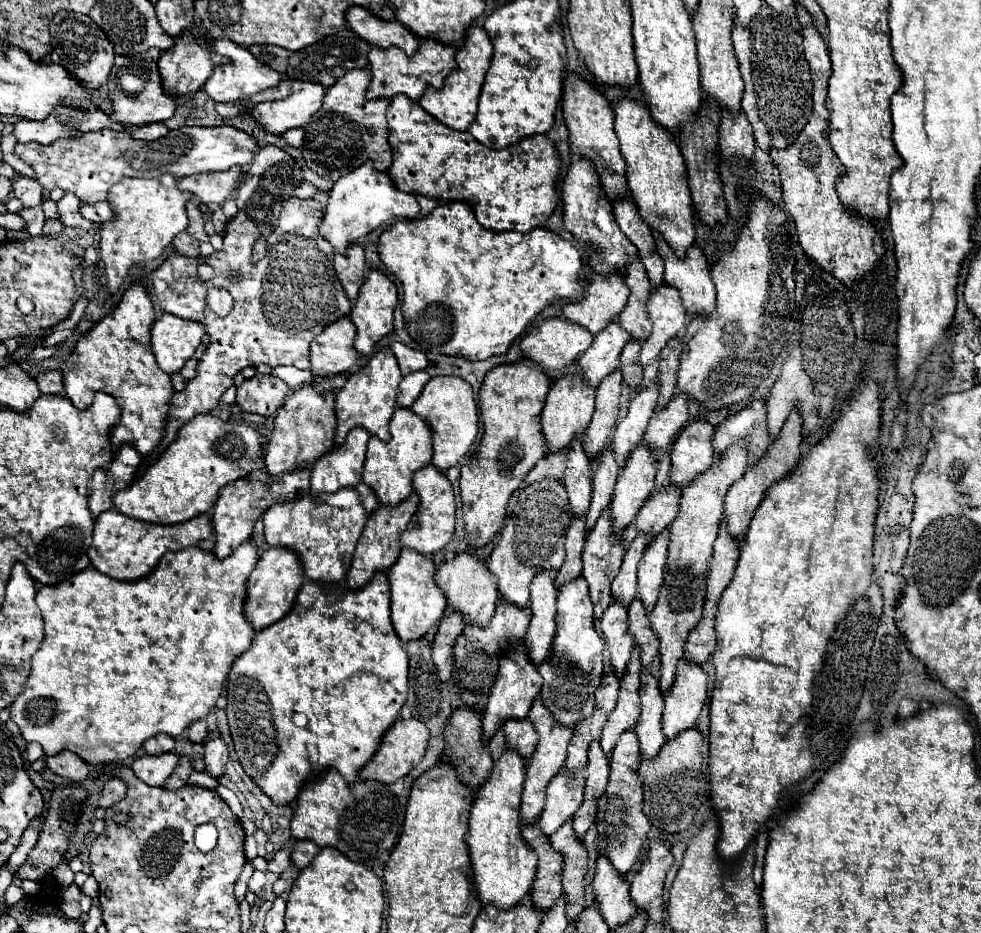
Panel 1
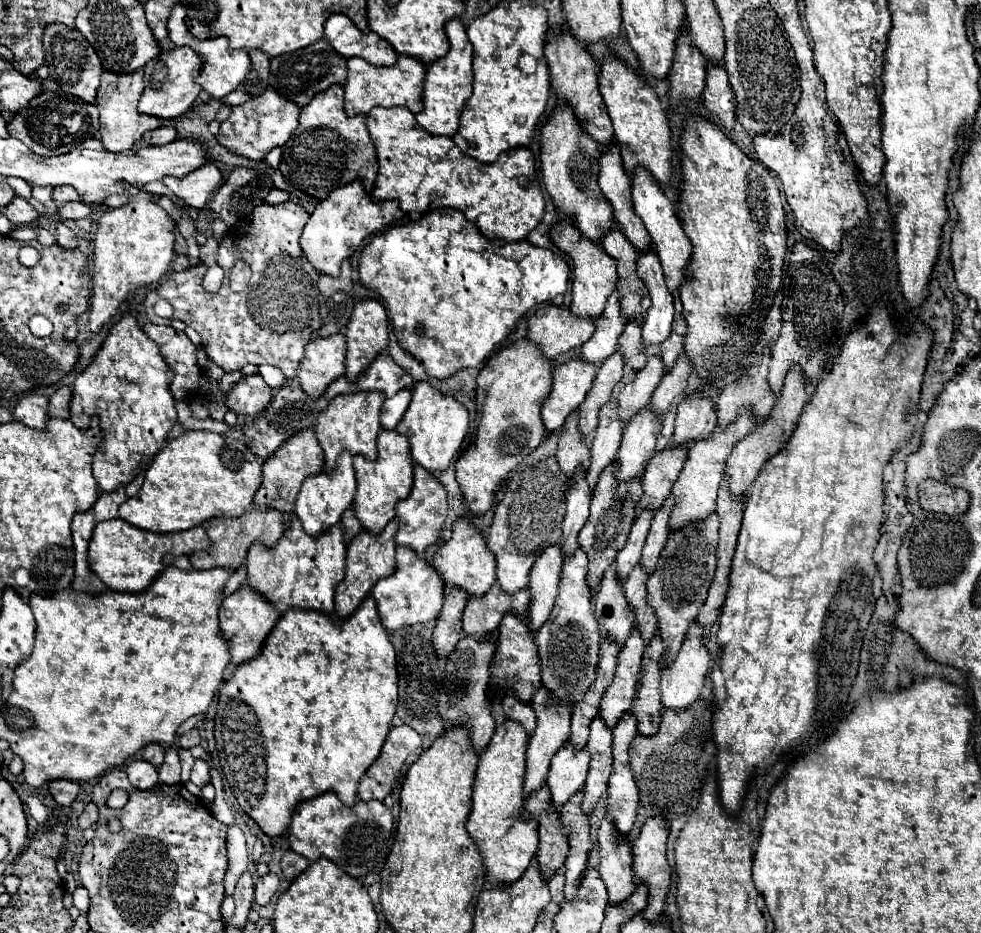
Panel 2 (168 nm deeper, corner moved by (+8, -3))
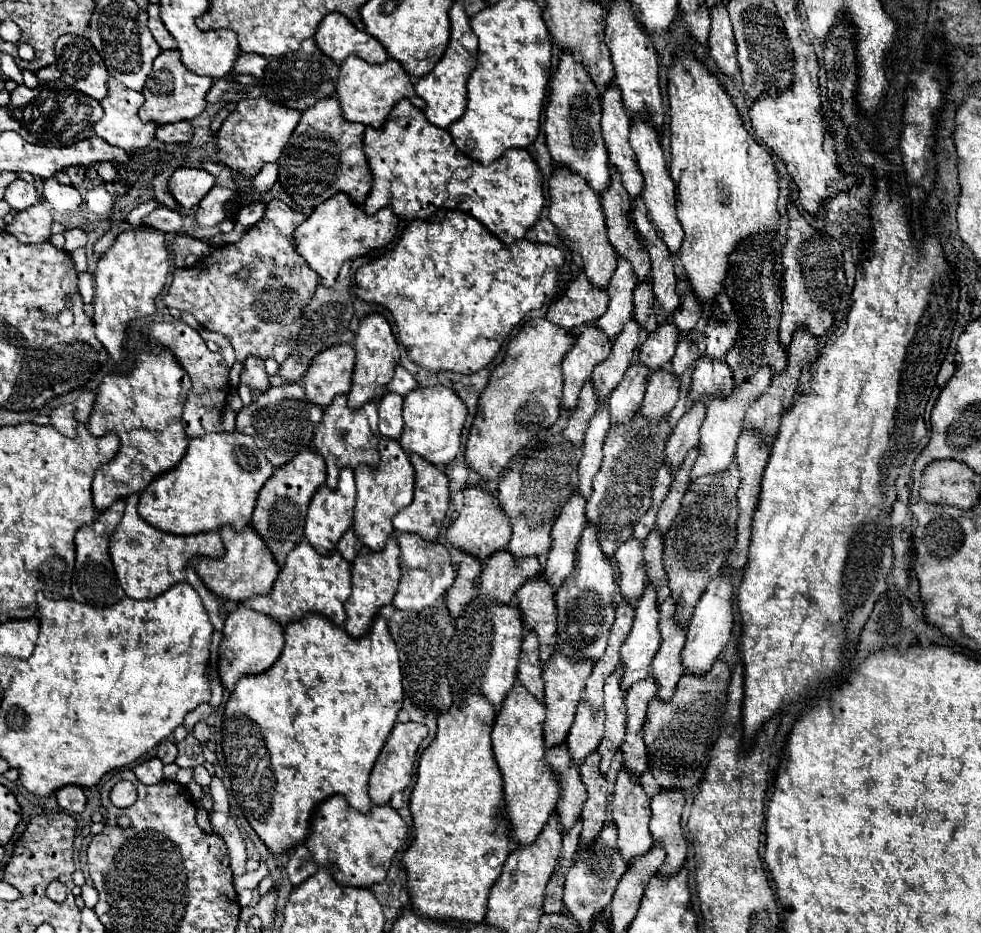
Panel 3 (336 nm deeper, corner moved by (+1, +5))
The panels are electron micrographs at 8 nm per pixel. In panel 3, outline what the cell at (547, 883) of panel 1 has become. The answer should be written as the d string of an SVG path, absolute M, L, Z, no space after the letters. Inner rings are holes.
M565 743L547 749L545 757L547 757L547 763L555 769L557 779L561 783L561 797L557 801L555 811L557 811L561 825L563 825L563 831L567 831L579 819L581 807L587 799L587 791L585 791L585 785L581 781L579 767L573 765Z

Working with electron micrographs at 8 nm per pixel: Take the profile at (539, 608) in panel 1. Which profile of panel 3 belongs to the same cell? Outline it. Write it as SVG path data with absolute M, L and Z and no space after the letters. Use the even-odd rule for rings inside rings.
M573 493L553 525L549 559L543 571L545 579L551 583L553 589L559 589L565 577L575 567L575 547L587 525L585 503L587 501L581 497L581 493Z

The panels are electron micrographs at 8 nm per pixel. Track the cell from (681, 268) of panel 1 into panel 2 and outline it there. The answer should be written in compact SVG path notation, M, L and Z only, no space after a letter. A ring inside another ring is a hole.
M638 173L638 177L634 177L632 197L634 197L636 215L644 221L644 225L646 225L650 237L652 237L656 255L660 257L660 263L662 263L662 269L664 269L664 275L666 275L668 289L670 291L680 291L680 287L686 281L684 269L686 269L686 265L692 259L692 241L682 231L682 223L676 217L676 211L674 211L672 203L668 201L668 197L662 193L662 189L658 187L658 183L648 173Z

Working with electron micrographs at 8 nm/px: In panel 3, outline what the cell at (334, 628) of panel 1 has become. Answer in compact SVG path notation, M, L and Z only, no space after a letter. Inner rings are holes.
M309 613L301 621L293 621L293 623L289 623L289 627L285 627L285 649L283 649L281 657L273 663L271 669L267 669L261 675L249 675L249 677L243 677L241 681L237 681L237 687L231 693L227 707L225 707L223 743L221 745L223 745L227 773L231 777L231 791L235 795L235 801L243 809L243 815L249 821L249 825L253 827L253 831L259 835L259 839L265 843L265 847L271 853L283 853L283 851L295 847L299 841L305 841L309 837L309 823L311 823L317 807L321 805L321 801L325 801L327 797L341 793L351 803L351 807L355 807L357 811L361 811L361 813L371 811L373 805L371 805L371 799L367 793L367 779L369 779L369 773L375 765L379 751L383 749L383 745L391 733L391 727L397 721L397 713L401 711L401 701L403 701L403 685L401 685L399 655L393 645L393 639L389 637L387 621L381 615L375 617L367 635L353 639L341 627L329 623L327 617Z

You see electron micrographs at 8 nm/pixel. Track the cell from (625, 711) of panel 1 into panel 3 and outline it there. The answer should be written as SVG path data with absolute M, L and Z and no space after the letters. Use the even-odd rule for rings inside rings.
M647 583L641 601L637 601L633 627L621 645L621 661L625 665L621 689L627 691L633 683L645 679L651 673L651 661L659 645L659 605L653 585Z

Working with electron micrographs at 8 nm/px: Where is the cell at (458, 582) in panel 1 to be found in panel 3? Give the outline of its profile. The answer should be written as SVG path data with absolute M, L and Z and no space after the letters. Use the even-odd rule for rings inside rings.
M479 487L463 489L463 509L453 525L447 529L447 541L465 553L473 553L479 559L487 559L497 549L505 549L511 539L511 521L505 515L499 499Z

